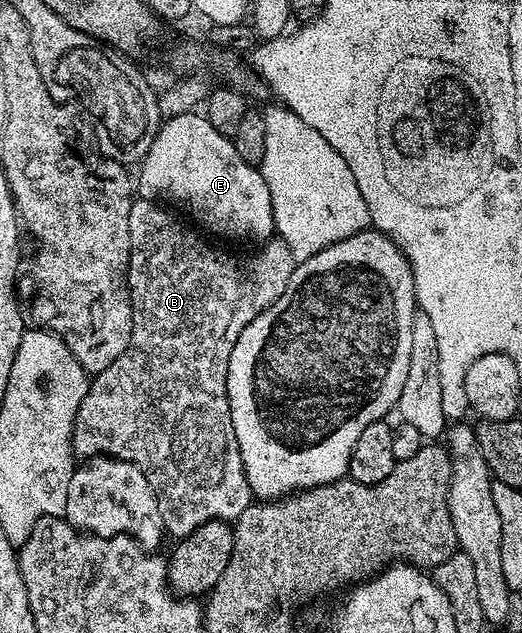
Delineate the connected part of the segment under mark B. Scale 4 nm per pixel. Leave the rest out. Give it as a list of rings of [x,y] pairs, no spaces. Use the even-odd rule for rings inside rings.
[[[147,199],[133,200],[130,207],[130,243],[132,254],[128,260],[128,294],[132,300],[132,334],[130,343],[106,371],[95,374],[91,378],[86,399],[82,399],[82,407],[78,407],[78,415],[72,428],[72,456],[76,459],[93,457],[117,457],[123,461],[134,463],[146,475],[154,495],[158,499],[158,511],[162,511],[162,523],[173,538],[179,539],[190,535],[202,523],[211,521],[227,521],[235,523],[238,515],[253,504],[252,488],[246,479],[246,471],[242,463],[242,451],[238,451],[238,439],[234,435],[234,423],[230,419],[230,403],[226,391],[226,375],[230,367],[230,351],[234,351],[234,343],[238,343],[238,335],[246,327],[246,323],[254,320],[266,307],[270,307],[286,291],[286,283],[290,283],[290,275],[294,262],[290,255],[290,247],[279,239],[268,239],[259,246],[257,253],[252,253],[243,261],[232,253],[223,253],[212,245],[207,245],[192,229],[187,229],[163,204]]]

